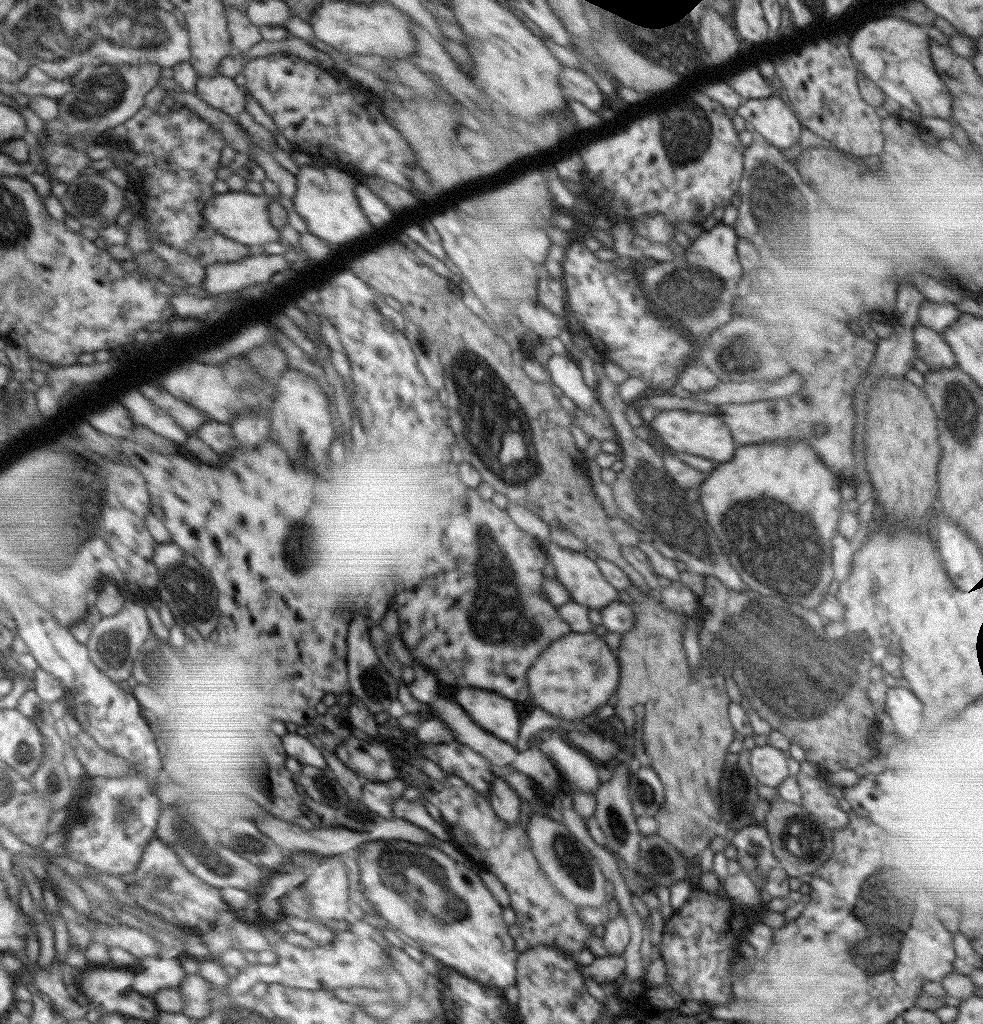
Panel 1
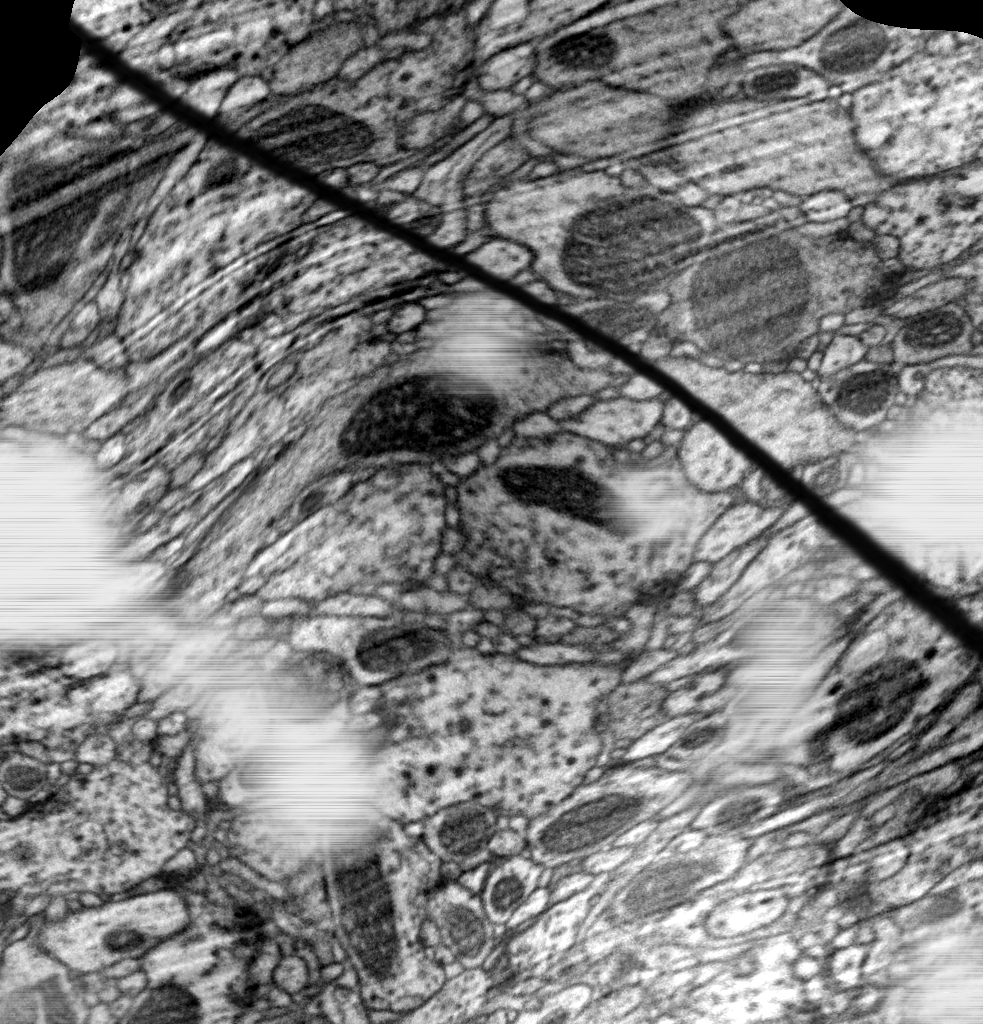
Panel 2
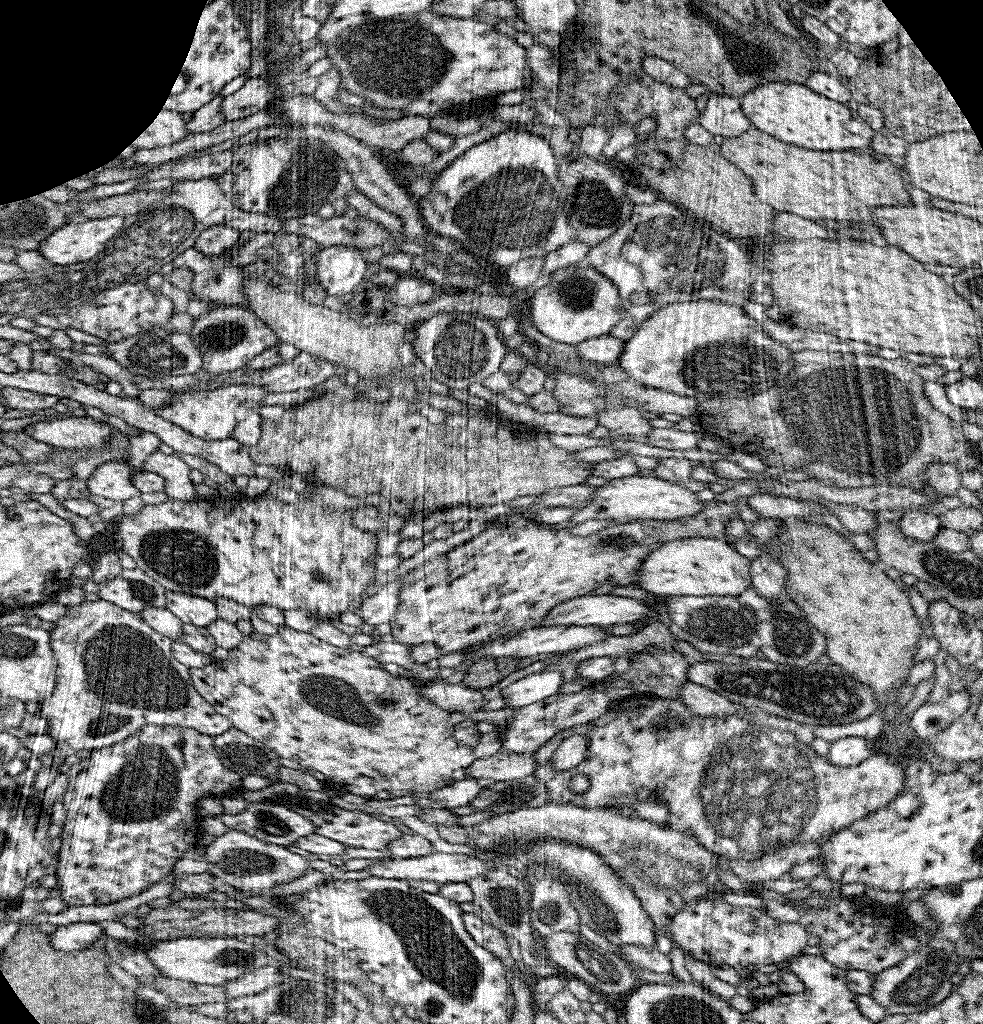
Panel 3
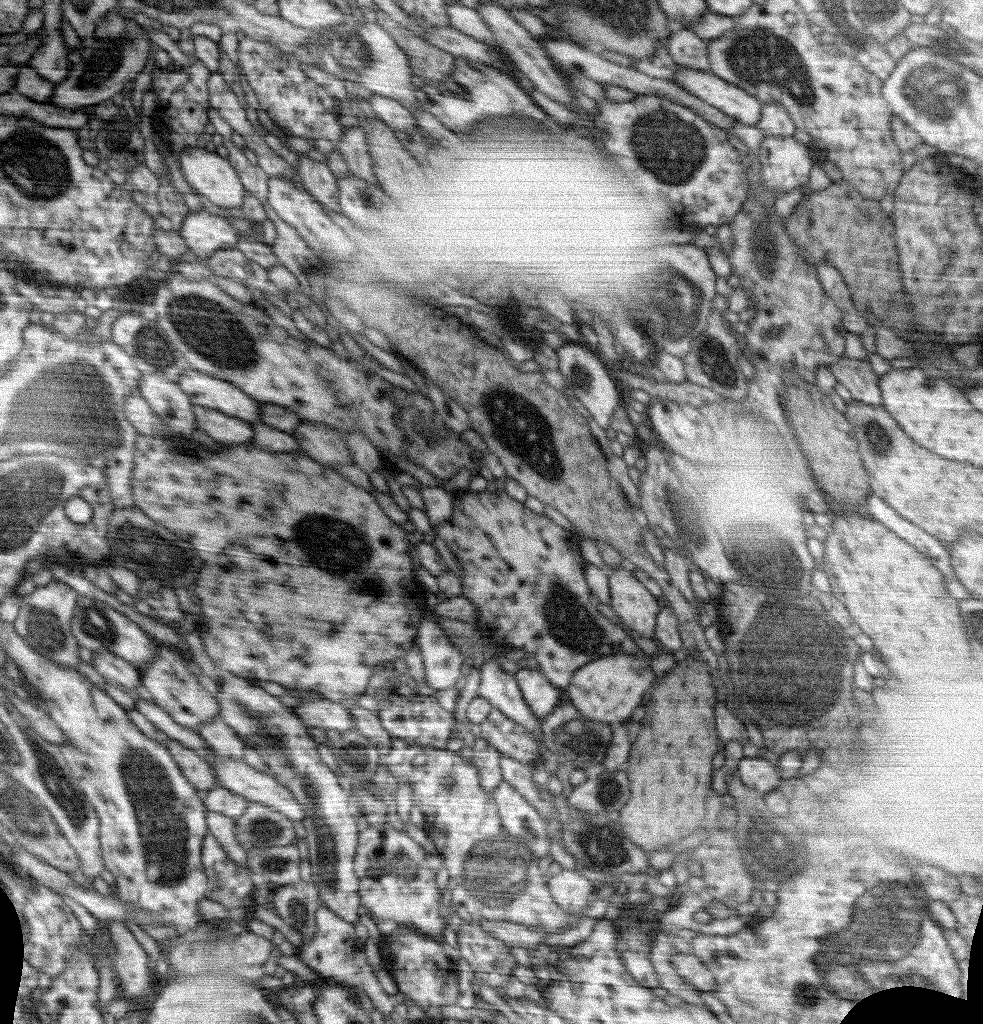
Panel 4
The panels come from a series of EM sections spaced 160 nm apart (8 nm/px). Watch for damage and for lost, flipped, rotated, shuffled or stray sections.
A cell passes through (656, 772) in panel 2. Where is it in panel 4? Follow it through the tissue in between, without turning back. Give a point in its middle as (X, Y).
(334, 842)

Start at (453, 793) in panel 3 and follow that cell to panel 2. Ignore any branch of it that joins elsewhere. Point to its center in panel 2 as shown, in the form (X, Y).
(657, 741)

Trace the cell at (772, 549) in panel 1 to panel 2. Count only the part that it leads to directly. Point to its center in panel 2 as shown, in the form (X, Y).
(592, 235)

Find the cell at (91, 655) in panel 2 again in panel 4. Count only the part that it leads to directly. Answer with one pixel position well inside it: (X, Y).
(217, 179)

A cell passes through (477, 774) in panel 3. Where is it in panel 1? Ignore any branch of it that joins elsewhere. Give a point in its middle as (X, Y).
(350, 780)

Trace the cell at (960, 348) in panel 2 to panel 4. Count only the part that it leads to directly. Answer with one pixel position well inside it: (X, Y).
(772, 844)

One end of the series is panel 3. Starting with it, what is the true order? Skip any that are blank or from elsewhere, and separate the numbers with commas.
3, 4, 1, 2

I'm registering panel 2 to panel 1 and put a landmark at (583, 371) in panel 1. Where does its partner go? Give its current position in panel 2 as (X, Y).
(402, 301)

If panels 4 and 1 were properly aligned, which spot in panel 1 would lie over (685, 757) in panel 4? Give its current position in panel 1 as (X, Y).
(699, 745)

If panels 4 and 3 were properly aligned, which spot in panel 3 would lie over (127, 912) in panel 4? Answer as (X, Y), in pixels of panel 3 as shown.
(427, 1021)

